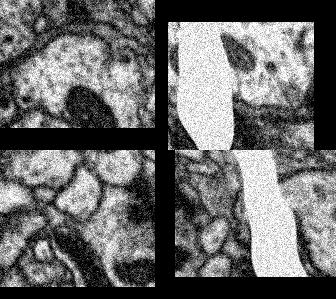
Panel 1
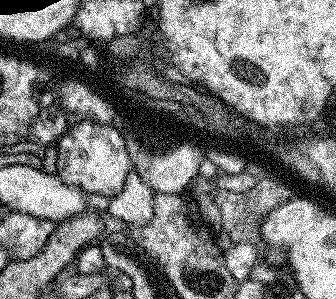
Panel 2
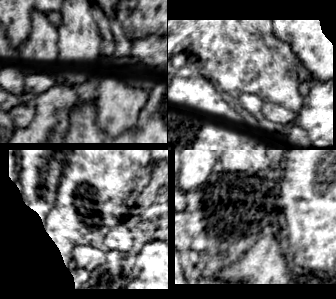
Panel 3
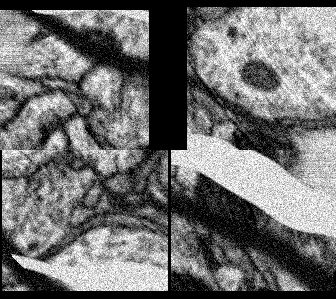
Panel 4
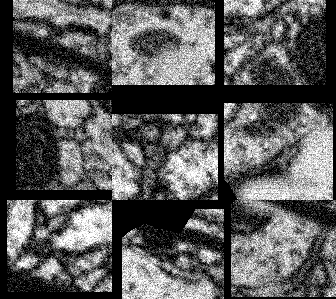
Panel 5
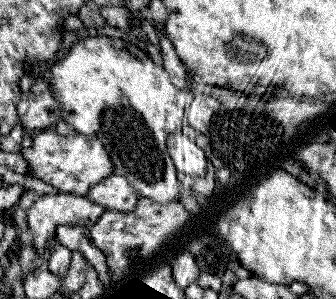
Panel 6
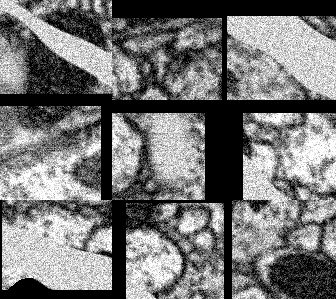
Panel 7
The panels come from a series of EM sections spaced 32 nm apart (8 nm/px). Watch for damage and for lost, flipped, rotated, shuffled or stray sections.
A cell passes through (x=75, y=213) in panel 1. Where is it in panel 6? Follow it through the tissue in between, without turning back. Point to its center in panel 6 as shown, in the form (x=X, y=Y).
(x=116, y=196)

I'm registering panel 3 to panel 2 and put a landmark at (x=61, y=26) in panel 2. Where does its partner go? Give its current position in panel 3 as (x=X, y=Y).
(x=311, y=74)

